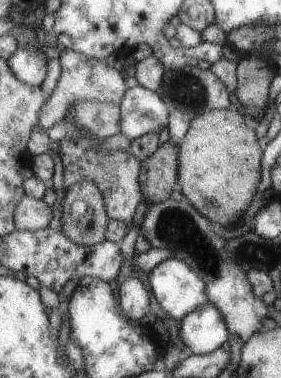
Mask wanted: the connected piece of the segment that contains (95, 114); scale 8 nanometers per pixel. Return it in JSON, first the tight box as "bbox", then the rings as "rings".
{"bbox":[68,100,122,140],"rings":[[[94,100],[76,101],[68,105],[68,117],[102,140],[122,131],[120,104]]]}

